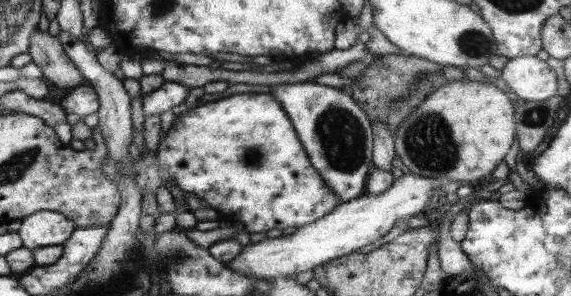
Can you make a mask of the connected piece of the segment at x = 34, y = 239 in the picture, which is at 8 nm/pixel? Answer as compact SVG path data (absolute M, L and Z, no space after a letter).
M52 210L39 211L21 219L17 232L22 246L29 250L65 244L78 226L71 219Z

